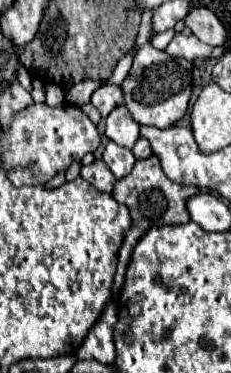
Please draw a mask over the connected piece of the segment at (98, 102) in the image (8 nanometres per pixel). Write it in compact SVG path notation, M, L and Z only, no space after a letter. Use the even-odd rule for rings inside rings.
M100 86L98 90L94 90L90 104L96 106L100 110L102 116L108 116L108 112L112 112L112 108L116 108L116 104L122 104L122 92L120 86Z

